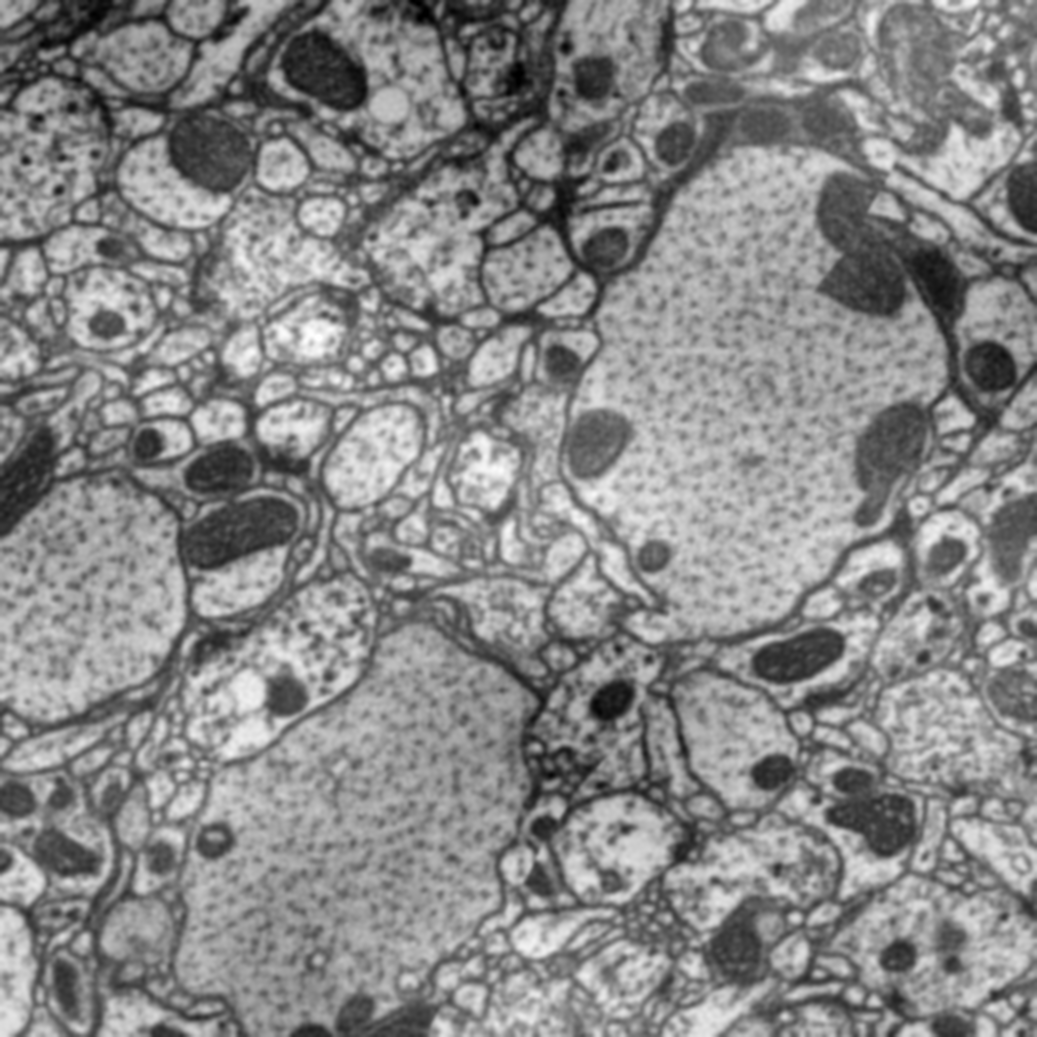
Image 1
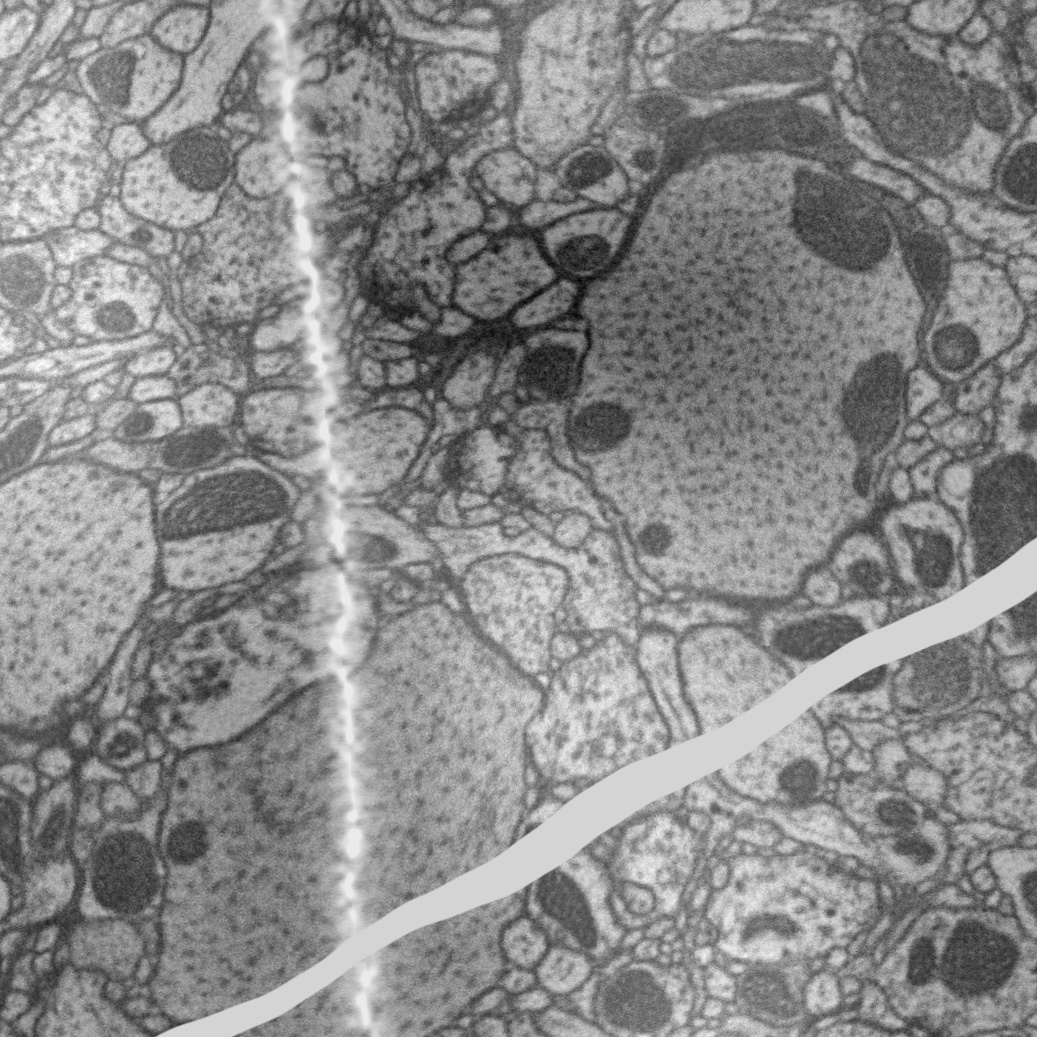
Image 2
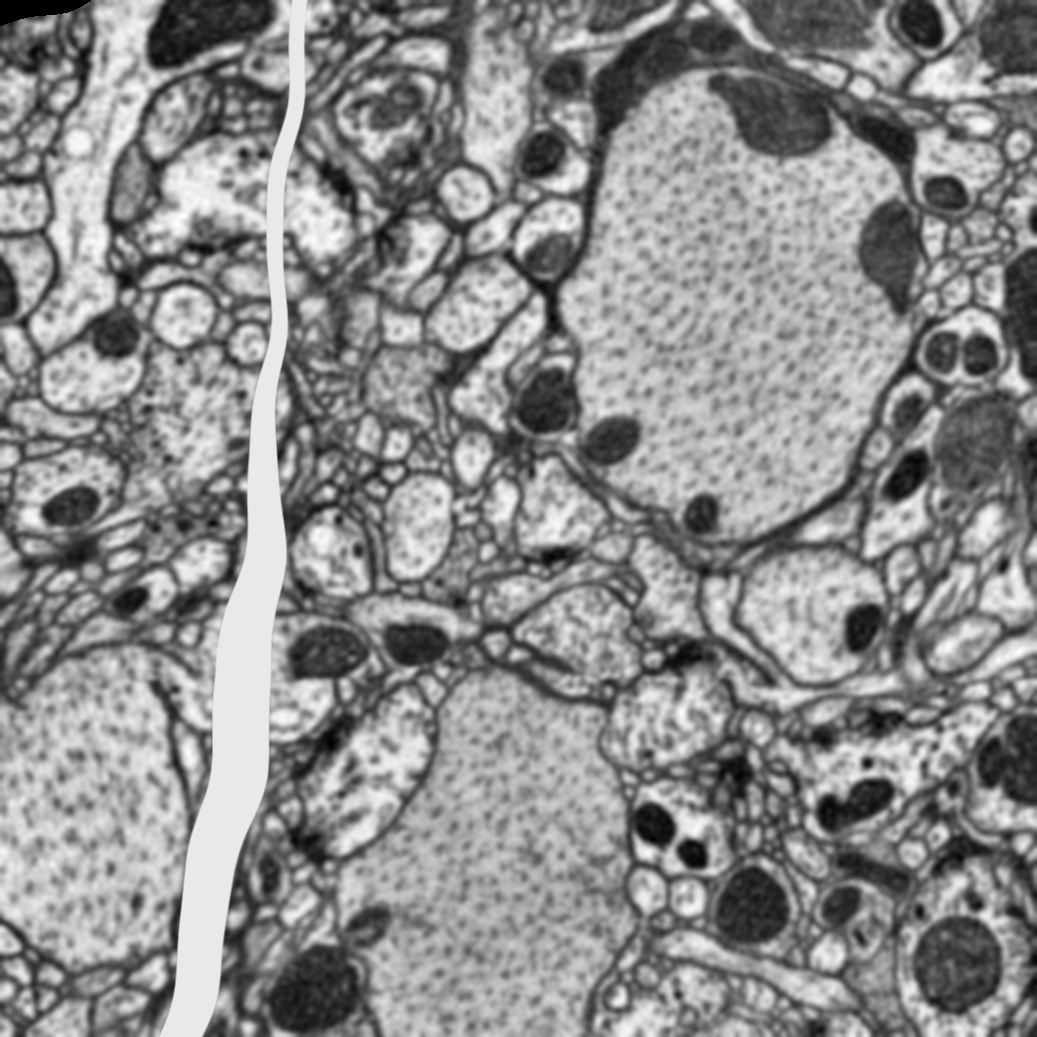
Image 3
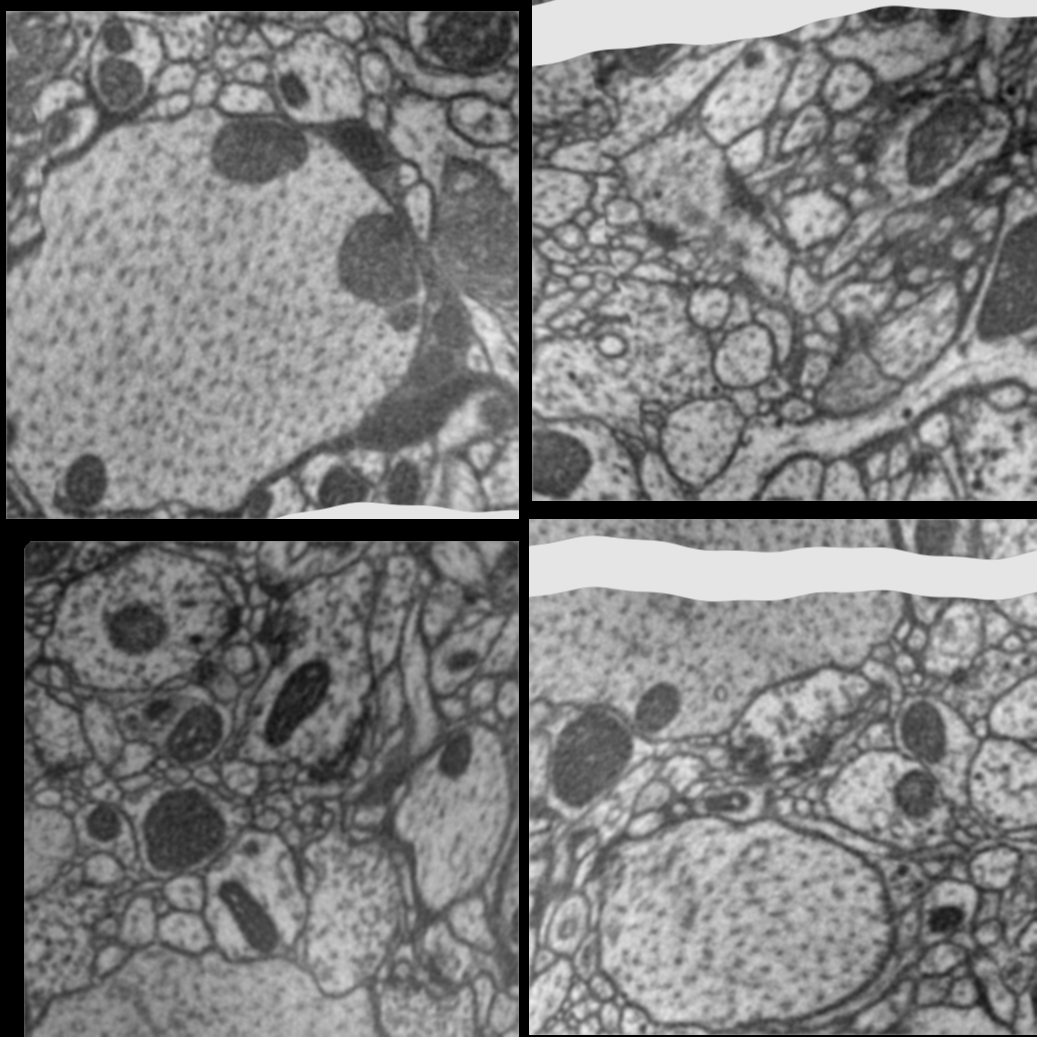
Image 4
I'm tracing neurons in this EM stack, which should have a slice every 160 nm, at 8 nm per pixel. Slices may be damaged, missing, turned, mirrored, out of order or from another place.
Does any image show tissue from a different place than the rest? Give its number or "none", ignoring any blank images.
none

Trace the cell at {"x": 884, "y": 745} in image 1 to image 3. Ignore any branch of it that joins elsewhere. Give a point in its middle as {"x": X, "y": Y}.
{"x": 1005, "y": 591}

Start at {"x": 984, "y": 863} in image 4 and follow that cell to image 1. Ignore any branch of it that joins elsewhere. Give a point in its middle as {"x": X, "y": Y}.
{"x": 217, "y": 420}

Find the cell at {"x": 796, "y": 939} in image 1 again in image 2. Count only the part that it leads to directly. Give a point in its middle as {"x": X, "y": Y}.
{"x": 820, "y": 997}

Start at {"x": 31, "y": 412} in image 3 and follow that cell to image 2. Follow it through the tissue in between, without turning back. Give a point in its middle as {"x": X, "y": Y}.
{"x": 117, "y": 223}

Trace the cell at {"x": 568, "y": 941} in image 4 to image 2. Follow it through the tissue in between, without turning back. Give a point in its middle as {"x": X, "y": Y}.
{"x": 23, "y": 778}

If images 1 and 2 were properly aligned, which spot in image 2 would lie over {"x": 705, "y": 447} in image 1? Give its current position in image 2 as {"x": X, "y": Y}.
{"x": 696, "y": 438}

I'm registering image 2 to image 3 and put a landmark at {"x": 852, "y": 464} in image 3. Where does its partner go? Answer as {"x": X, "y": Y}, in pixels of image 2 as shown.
{"x": 792, "y": 589}

